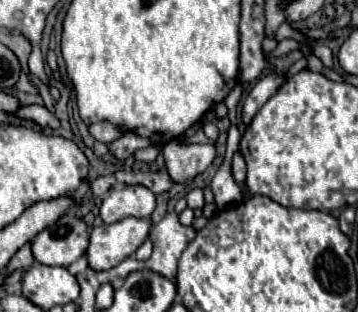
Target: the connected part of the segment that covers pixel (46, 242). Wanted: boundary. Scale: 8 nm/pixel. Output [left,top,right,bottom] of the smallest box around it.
[32,212,88,266]

